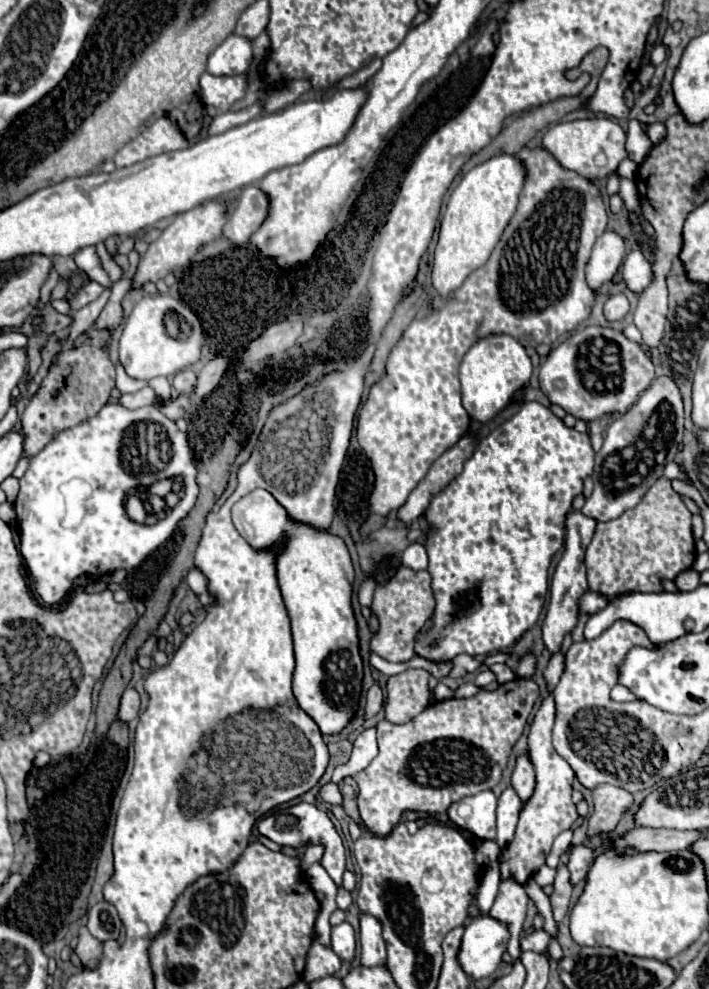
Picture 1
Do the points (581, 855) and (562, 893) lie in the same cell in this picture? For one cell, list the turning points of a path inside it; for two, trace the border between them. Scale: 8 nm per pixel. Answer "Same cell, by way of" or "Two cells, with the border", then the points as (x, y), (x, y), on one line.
Two cells, with the border (571, 848), (570, 857), (567, 859), (566, 866), (567, 869), (570, 871), (571, 883), (574, 886)

